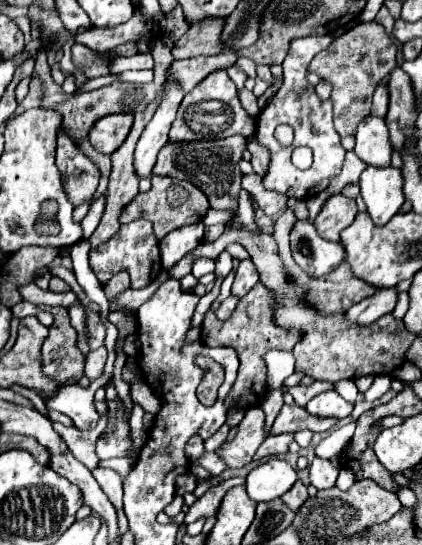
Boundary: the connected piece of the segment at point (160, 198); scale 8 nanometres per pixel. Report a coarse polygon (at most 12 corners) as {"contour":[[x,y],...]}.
{"contour":[[152,175],[120,223],[148,219],[162,239],[210,209],[192,183]]}

